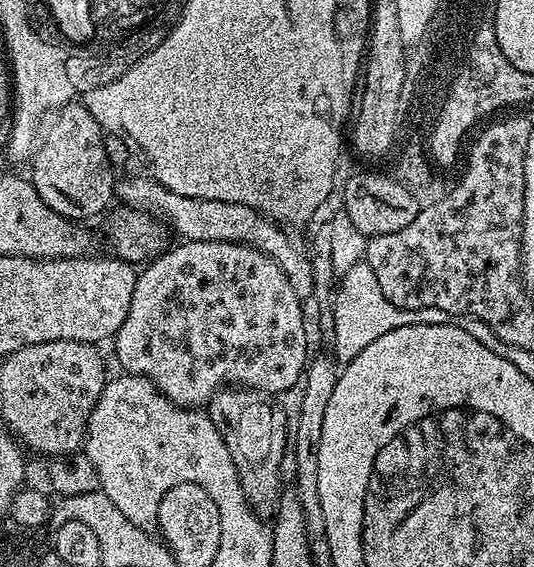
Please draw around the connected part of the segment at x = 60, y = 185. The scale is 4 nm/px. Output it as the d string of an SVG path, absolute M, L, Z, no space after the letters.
M82 103L65 105L51 119L51 126L44 133L42 130L41 140L30 158L29 180L53 211L83 223L86 217L95 217L103 208L106 210L117 193L116 170L105 155L105 131Z

